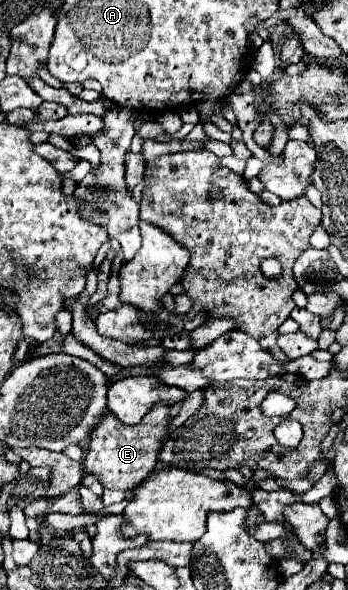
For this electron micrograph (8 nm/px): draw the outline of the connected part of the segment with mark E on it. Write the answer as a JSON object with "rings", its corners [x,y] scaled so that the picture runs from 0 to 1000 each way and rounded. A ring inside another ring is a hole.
{"rings":[[[466,683],[443,686],[431,700],[408,710],[408,717],[385,724],[339,717],[339,710],[328,710],[328,703],[316,703],[310,697],[259,734],[259,754],[236,778],[247,805],[270,805],[310,829],[385,829],[397,819],[408,819],[408,812],[420,812],[420,805],[431,805],[431,798],[443,798],[443,788],[454,781],[454,761],[466,758],[483,734],[483,717],[483,690]]]}

